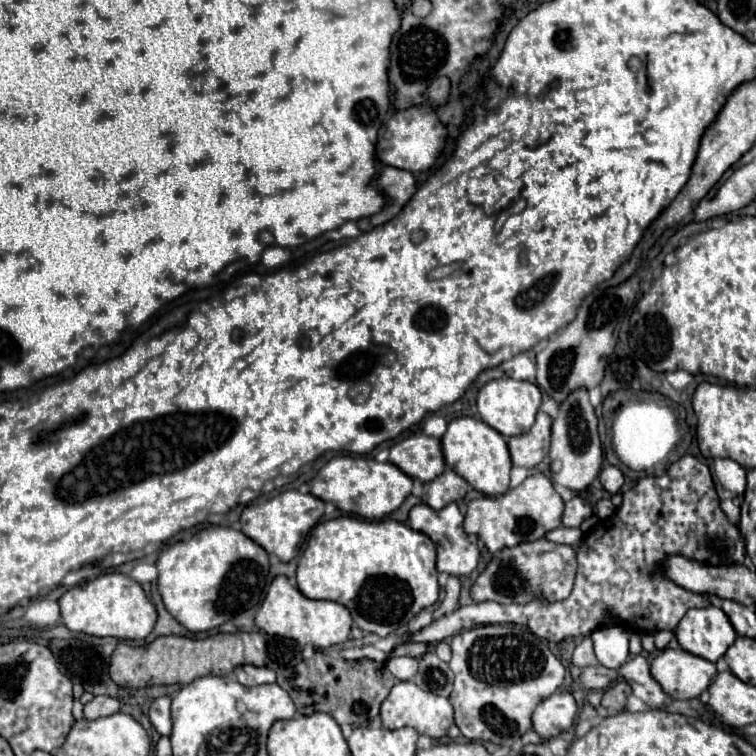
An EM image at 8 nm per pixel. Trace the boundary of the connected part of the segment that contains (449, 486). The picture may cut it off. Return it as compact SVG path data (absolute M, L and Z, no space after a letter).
M447 468L441 476L423 484L421 500L435 510L441 510L449 502L457 502L467 494L469 484L457 472Z

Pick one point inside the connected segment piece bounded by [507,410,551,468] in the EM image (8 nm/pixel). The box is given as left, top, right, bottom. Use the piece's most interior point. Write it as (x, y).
(527, 450)

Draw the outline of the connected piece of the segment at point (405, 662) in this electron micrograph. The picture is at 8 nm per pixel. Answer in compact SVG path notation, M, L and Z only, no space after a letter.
M401 656L401 658L391 658L387 662L387 668L397 680L411 680L417 674L417 664L419 664L417 658Z

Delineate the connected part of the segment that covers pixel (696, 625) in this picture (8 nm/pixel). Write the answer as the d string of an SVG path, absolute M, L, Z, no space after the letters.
M719 608L689 610L675 630L679 646L709 662L717 662L735 642L737 634L729 618Z

